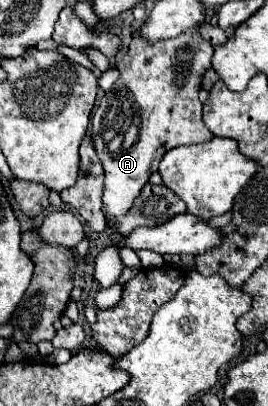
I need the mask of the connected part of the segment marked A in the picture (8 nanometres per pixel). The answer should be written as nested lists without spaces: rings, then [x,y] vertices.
[[[140,30],[132,34],[128,52],[116,62],[120,76],[114,82],[112,90],[106,92],[104,98],[100,98],[98,108],[92,116],[92,142],[106,174],[102,196],[104,202],[102,212],[106,220],[116,220],[130,212],[140,190],[148,182],[150,174],[158,170],[158,164],[168,150],[182,144],[202,144],[212,140],[212,132],[202,122],[202,102],[198,100],[200,82],[206,68],[210,68],[212,56],[214,56],[212,44],[202,40],[198,30],[188,30],[176,38],[158,42],[148,42],[140,34]]]

